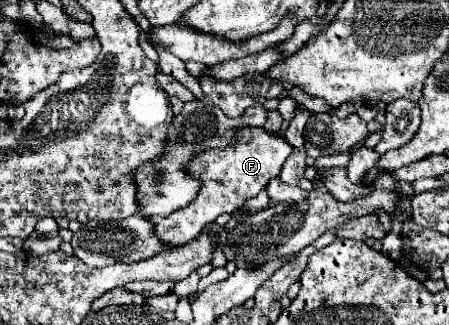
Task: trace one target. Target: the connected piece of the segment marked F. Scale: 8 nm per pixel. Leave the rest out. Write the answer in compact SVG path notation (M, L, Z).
M244 127L236 131L234 145L228 145L226 149L208 149L194 155L186 165L186 173L200 181L198 195L184 209L178 209L166 217L146 217L154 225L154 235L166 247L182 247L194 241L208 223L216 221L218 215L234 213L248 199L256 197L272 177L278 177L290 153L292 147L286 139L266 133L262 127Z

